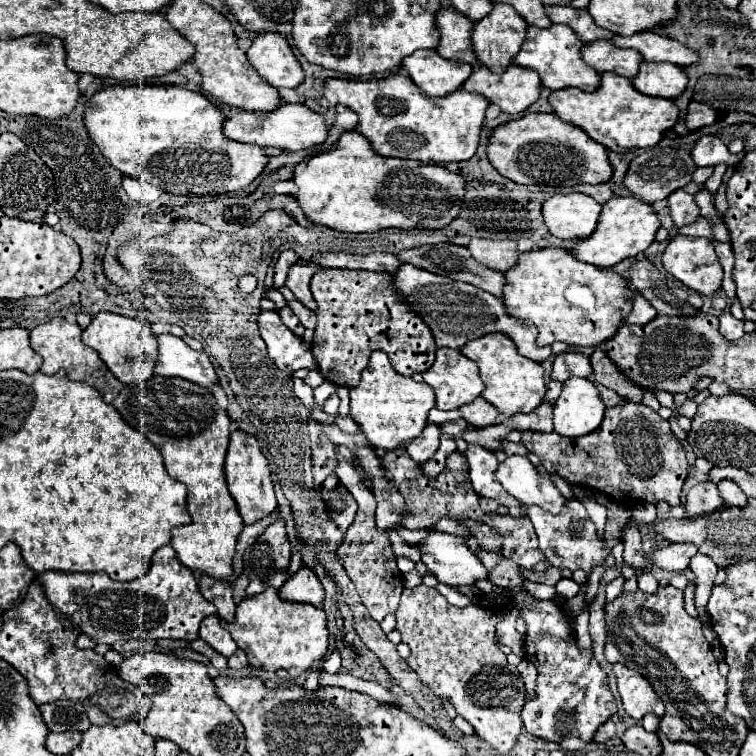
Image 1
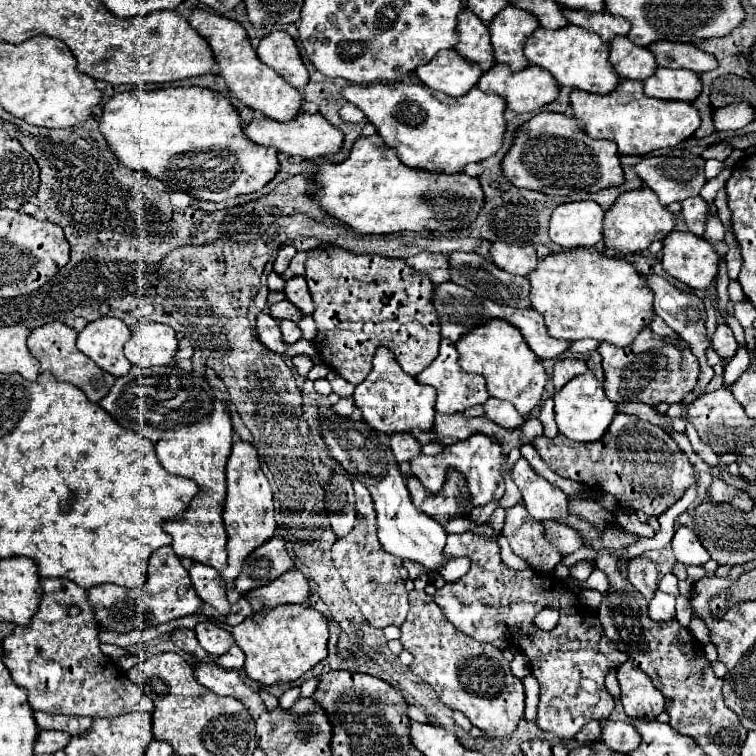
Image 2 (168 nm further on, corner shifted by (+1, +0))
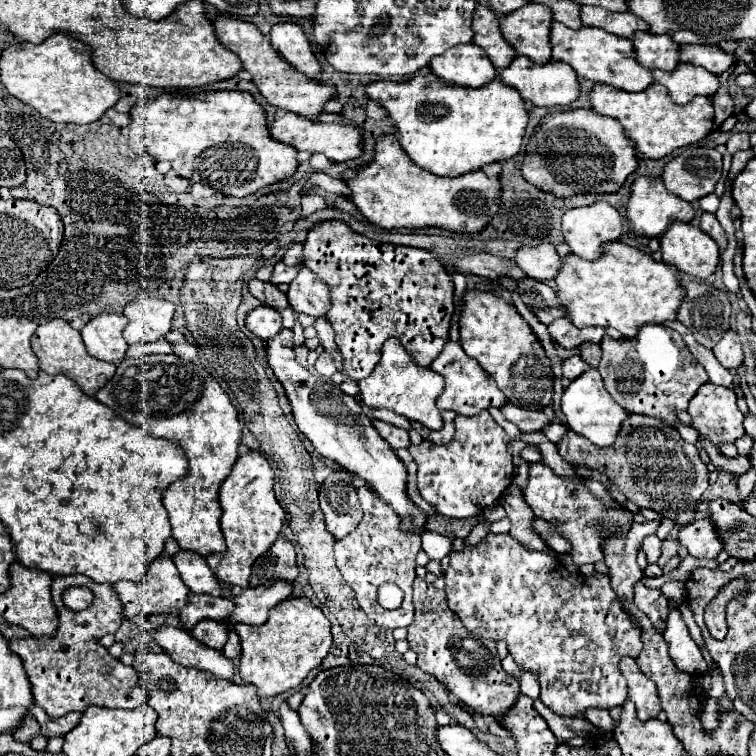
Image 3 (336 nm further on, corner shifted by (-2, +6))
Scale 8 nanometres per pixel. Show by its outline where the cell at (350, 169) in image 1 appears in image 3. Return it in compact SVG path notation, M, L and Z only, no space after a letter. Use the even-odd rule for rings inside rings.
M396 134L378 138L374 158L356 170L356 176L346 180L352 204L374 226L386 230L398 228L446 228L454 232L480 232L498 210L500 186L498 178L488 178L482 170L468 172L458 178L442 178L430 174L408 160Z

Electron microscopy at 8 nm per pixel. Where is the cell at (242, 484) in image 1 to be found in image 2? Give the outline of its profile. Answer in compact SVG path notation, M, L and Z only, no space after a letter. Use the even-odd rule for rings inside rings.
M235 442L233 452L227 462L227 496L225 496L225 504L223 504L223 522L225 522L225 530L227 530L227 538L229 538L229 542L227 542L229 564L219 574L221 574L223 582L233 584L237 580L237 576L241 574L241 566L243 566L245 558L253 550L257 550L257 546L263 546L263 542L267 542L277 530L273 492L271 492L269 480L265 478L261 466L259 466L255 448L247 442Z

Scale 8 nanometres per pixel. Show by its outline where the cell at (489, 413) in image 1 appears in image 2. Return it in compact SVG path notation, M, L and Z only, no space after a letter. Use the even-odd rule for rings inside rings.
M489 398L485 404L485 416L489 420L493 420L495 424L503 426L503 428L517 428L517 426L523 426L525 424L525 416L517 414L515 406L511 402L505 402L505 400L497 400L497 398Z

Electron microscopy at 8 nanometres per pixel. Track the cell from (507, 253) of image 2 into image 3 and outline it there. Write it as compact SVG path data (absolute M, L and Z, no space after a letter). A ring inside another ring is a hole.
M554 244L522 246L514 252L514 262L530 278L538 280L552 280L552 276L556 276L560 268L560 256L556 254Z

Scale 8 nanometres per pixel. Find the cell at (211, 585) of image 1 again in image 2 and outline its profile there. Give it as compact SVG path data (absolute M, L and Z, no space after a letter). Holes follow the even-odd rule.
M193 564L189 568L189 576L197 596L225 616L229 612L229 600L225 596L225 582L221 580L219 572L203 564Z

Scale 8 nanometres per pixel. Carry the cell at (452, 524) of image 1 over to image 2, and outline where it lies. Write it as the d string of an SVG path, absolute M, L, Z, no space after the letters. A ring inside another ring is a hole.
M473 532L449 534L445 554L449 554L449 558L467 556L471 568L457 582L437 590L435 602L445 612L447 620L465 636L479 642L493 642L506 634L509 642L517 642L515 646L529 658L531 672L541 688L537 726L563 740L571 740L589 720L609 718L615 702L605 690L605 676L609 670L617 670L627 660L627 654L619 652L613 642L605 638L597 612L581 612L577 608L577 596L571 594L567 582L555 574L543 574L533 568L507 568L495 540ZM547 606L559 608L561 612L559 624L551 632L539 630L533 622L537 612Z

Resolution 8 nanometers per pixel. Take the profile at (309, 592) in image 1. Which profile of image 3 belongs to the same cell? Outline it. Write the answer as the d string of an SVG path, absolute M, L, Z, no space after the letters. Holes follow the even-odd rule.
M276 580L270 586L248 586L238 590L232 600L236 602L236 612L228 616L226 622L244 622L244 624L254 624L260 626L268 618L268 610L280 602L292 596L292 584L284 580Z

